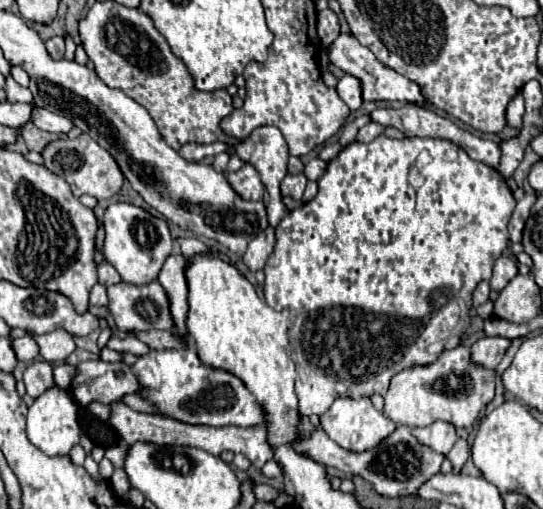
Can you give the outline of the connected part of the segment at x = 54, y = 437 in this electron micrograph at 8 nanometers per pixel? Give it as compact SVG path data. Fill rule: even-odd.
M53 386L47 392L43 392L39 398L35 398L27 414L27 436L47 456L69 454L69 450L79 442L81 436L81 426L77 422L77 404L73 396L67 390Z

